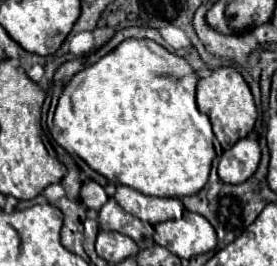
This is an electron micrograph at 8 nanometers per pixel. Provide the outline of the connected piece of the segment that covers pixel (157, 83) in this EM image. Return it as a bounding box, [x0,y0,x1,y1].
[51,40,215,196]

